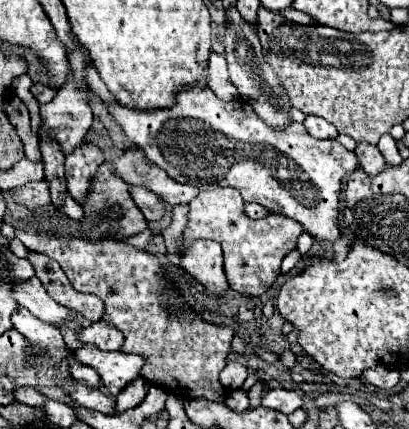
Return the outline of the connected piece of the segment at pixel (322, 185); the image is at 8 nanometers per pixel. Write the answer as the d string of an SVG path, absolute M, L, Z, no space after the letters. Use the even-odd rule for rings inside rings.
M193 89L193 91L179 91L177 95L177 101L173 107L167 107L167 109L155 109L155 111L139 111L137 113L137 141L141 145L141 149L145 151L147 159L151 163L155 163L157 167L161 167L173 181L177 183L185 183L185 185L193 185L197 189L205 189L205 187L235 187L241 191L243 199L245 201L253 201L253 203L259 203L263 207L267 207L271 213L283 213L283 215L289 215L293 217L295 221L301 223L301 227L311 233L313 237L317 239L327 239L331 243L335 243L340 238L340 231L337 229L337 209L339 209L339 191L341 191L341 179L343 175L351 173L355 167L357 167L357 157L355 153L347 151L341 143L329 139L329 141L321 141L321 139L313 139L303 123L295 123L291 121L289 127L285 127L285 131L277 131L273 127L269 127L255 111L253 107L249 107L247 103L247 109L245 109L245 101L241 99L235 99L235 101L221 101L211 89Z

